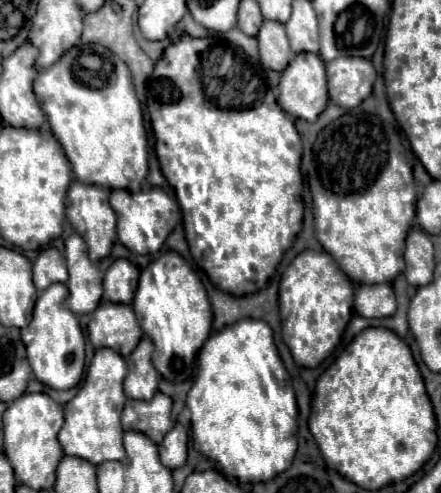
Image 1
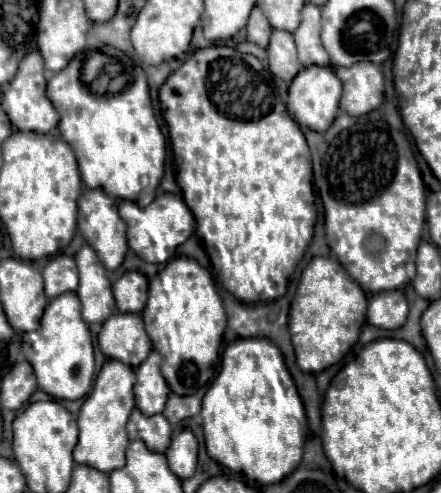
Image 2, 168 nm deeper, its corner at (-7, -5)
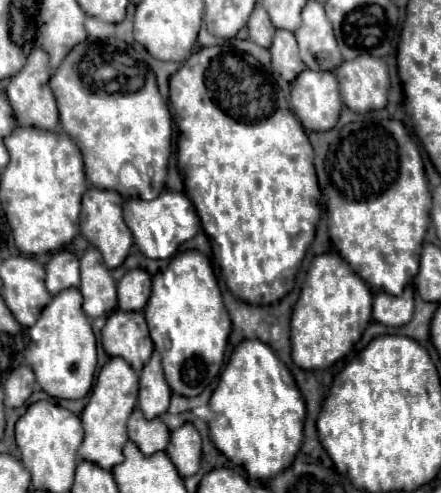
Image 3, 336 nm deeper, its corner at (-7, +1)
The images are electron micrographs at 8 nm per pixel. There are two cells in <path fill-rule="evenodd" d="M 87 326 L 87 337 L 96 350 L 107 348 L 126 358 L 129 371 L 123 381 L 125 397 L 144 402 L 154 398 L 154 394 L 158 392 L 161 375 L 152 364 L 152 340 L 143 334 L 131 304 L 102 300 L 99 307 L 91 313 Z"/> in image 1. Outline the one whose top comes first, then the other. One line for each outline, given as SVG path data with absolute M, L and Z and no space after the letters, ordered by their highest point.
M102 300L99 303L99 307L91 313L91 318L87 326L87 337L96 350L107 348L108 350L117 351L117 354L122 355L126 359L136 350L136 346L139 346L143 338L139 320L136 318L131 304L111 303Z
M143 334L136 350L127 357L127 376L123 381L125 397L148 402L158 392L161 375L152 364L152 340Z

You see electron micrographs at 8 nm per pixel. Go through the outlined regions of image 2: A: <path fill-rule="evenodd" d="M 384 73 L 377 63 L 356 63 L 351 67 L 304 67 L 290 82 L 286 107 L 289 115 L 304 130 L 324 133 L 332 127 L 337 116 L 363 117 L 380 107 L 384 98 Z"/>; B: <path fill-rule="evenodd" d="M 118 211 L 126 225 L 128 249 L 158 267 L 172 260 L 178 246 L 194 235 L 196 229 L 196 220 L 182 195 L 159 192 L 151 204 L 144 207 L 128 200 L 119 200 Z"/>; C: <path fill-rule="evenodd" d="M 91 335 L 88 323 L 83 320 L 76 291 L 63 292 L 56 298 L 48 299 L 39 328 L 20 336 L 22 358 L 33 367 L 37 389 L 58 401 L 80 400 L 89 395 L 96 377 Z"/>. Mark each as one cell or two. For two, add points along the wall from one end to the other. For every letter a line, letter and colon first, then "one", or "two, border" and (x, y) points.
A: two, border (334, 67), (333, 71), (341, 84), (341, 94), (338, 102), (340, 111)
B: one
C: one

